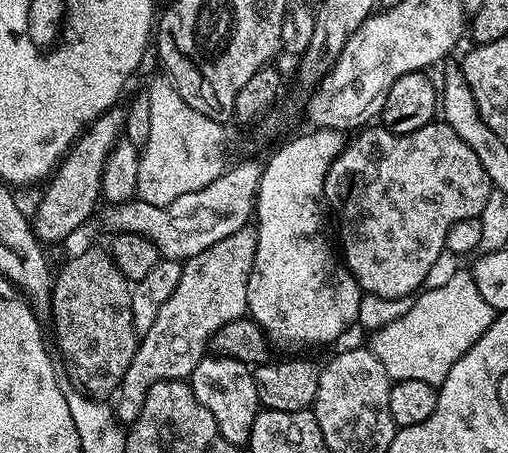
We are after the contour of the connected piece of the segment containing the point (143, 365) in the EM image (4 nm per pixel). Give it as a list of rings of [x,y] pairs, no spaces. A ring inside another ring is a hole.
[[[246,226],[230,234],[230,238],[214,242],[210,250],[202,250],[202,254],[183,261],[184,269],[182,278],[178,278],[178,287],[170,298],[166,298],[162,310],[158,310],[154,326],[143,329],[134,358],[120,380],[114,400],[117,421],[130,426],[138,418],[142,402],[146,402],[146,394],[154,382],[191,377],[220,328],[247,313],[248,283],[257,246],[255,227]]]

